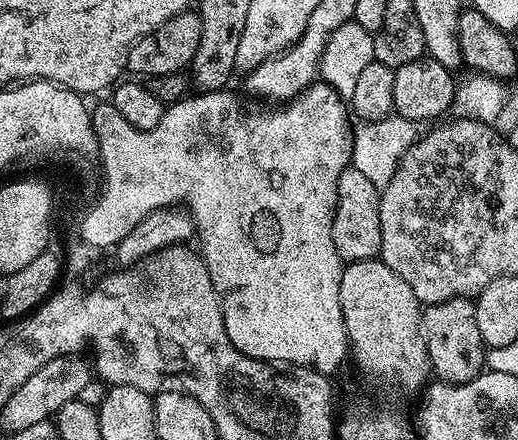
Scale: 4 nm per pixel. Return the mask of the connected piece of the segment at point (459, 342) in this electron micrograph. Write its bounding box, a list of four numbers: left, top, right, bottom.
[421,296,487,384]

